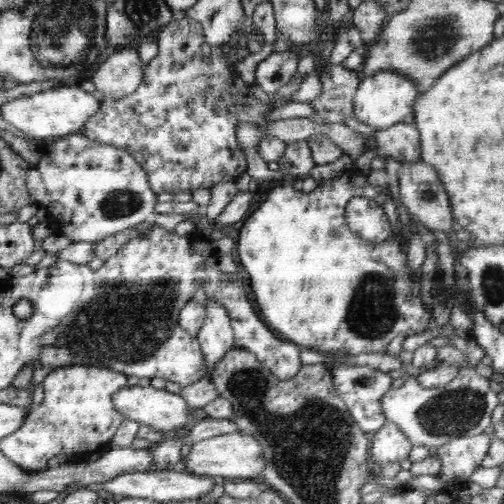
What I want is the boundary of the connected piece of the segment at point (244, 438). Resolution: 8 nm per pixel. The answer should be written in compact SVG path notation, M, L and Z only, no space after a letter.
M237 431L194 443L187 459L180 465L184 471L216 477L222 481L247 478L261 480L262 470L266 466L266 459L262 456L263 449L258 440Z

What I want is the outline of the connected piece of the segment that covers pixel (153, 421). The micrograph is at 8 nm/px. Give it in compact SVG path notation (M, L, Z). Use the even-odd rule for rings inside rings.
M150 385L146 388L142 386L126 386L118 390L113 396L114 410L119 412L123 418L133 420L141 425L150 425L159 432L164 432L167 436L174 435L175 430L184 428L186 422L195 420L196 408L190 407L182 398L181 393L175 394L166 389L154 389Z

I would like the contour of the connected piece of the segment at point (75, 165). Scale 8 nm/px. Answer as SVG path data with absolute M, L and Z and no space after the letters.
M79 133L49 141L40 151L41 158L35 167L47 190L40 206L46 208L47 214L58 222L61 234L72 242L100 242L153 219L158 194L152 191L146 172L128 151L111 144L100 144Z

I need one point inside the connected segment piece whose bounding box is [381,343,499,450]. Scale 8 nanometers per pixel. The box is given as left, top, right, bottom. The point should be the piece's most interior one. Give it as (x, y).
(428, 417)

